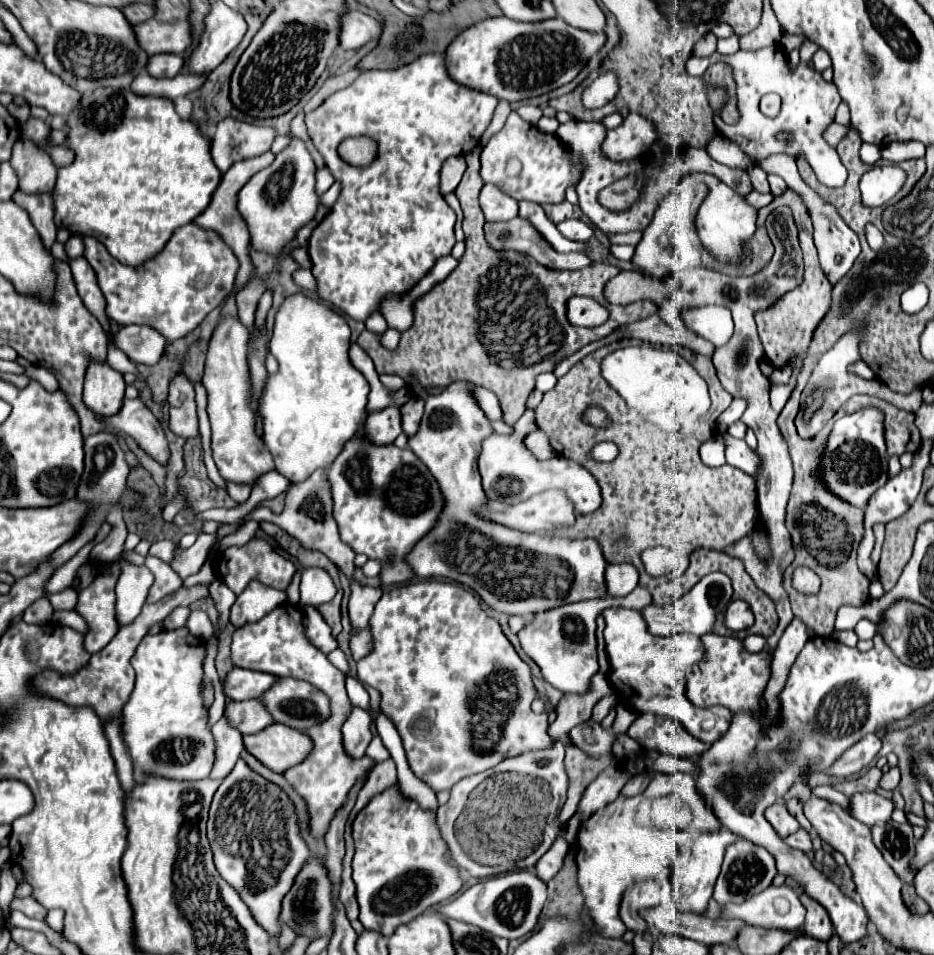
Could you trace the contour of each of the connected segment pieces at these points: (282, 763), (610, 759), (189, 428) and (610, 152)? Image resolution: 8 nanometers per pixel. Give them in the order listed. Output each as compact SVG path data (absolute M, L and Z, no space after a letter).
M273 724L259 734L243 736L243 746L273 772L283 772L299 764L311 752L311 740L307 734L283 724Z
M569 746L565 754L565 772L569 776L569 788L567 788L567 800L561 808L559 820L565 824L577 810L577 804L585 792L585 788L597 778L597 774L615 762L613 754L607 754L603 758L589 758L585 752L581 752L577 746Z
M181 374L169 386L169 426L177 436L195 438L199 436L195 392L191 380Z
M631 112L619 128L607 132L601 150L607 160L623 162L639 158L647 150L647 146L657 140L659 136L653 124L647 118Z

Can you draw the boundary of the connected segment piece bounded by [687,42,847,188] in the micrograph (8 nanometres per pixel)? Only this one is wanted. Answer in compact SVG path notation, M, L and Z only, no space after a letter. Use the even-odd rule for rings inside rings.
M803 42L801 64L795 72L789 70L787 58L779 46L763 48L757 52L739 50L733 56L723 56L717 52L711 54L709 58L693 56L687 62L687 72L691 76L701 76L711 64L715 64L719 60L731 66L733 80L737 86L735 94L737 94L739 122L731 126L731 124L725 124L719 116L715 116L715 126L725 138L735 140L741 146L741 150L749 158L753 158L753 164L759 164L761 158L765 158L767 154L773 154L773 152L787 152L795 158L805 156L807 162L811 164L811 168L815 170L819 182L823 182L825 186L831 186L831 188L839 188L847 180L847 168L839 160L839 154L835 152L835 148L831 148L823 140L821 132L829 126L829 122L833 122L835 110L837 110L841 98L839 98L837 86L831 82L825 82L823 76L811 68L809 62L811 62L811 54L815 54L815 50L817 50L817 46L813 42ZM773 90L781 96L781 110L775 118L769 118L769 116L763 116L763 112L759 110L759 100L763 94L773 92ZM783 132L791 134L791 142L785 144L783 140L777 138Z

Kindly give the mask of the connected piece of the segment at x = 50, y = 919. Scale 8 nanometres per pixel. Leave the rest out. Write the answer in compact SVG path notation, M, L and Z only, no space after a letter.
M49 910L49 914L47 914L47 924L55 930L55 932L61 932L63 930L63 916L65 916L65 912L63 910Z

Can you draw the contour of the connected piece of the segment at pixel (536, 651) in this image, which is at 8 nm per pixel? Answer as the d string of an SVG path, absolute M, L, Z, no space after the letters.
M637 586L629 595L613 600L587 600L565 604L555 610L537 614L529 626L519 632L519 640L527 656L541 668L541 676L557 690L565 694L585 694L591 688L591 678L597 674L597 652L595 652L595 618L607 606L642 610L652 603L650 591Z

